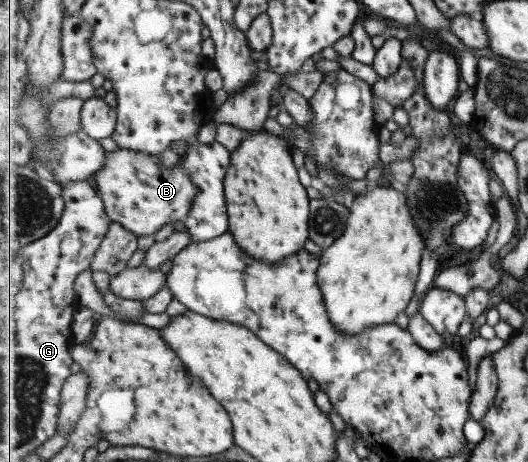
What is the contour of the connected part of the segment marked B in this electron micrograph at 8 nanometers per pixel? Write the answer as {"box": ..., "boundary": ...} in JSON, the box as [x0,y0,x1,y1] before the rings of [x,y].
{"box":[93,147,199,237],"boundary":[[[119,147],[109,153],[105,167],[93,175],[93,182],[114,223],[123,225],[138,237],[155,235],[159,229],[177,221],[184,222],[199,194],[199,186],[191,181],[181,161],[171,169],[162,166],[162,154],[136,152]]]}

